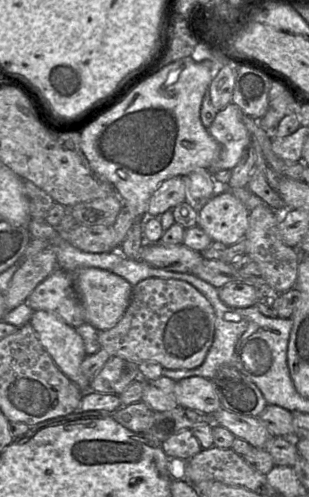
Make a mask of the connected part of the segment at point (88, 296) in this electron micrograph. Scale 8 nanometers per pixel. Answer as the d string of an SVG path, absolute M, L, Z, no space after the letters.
M98 268L73 272L74 288L85 310L85 322L98 332L113 328L123 317L131 300L133 286L121 276Z

